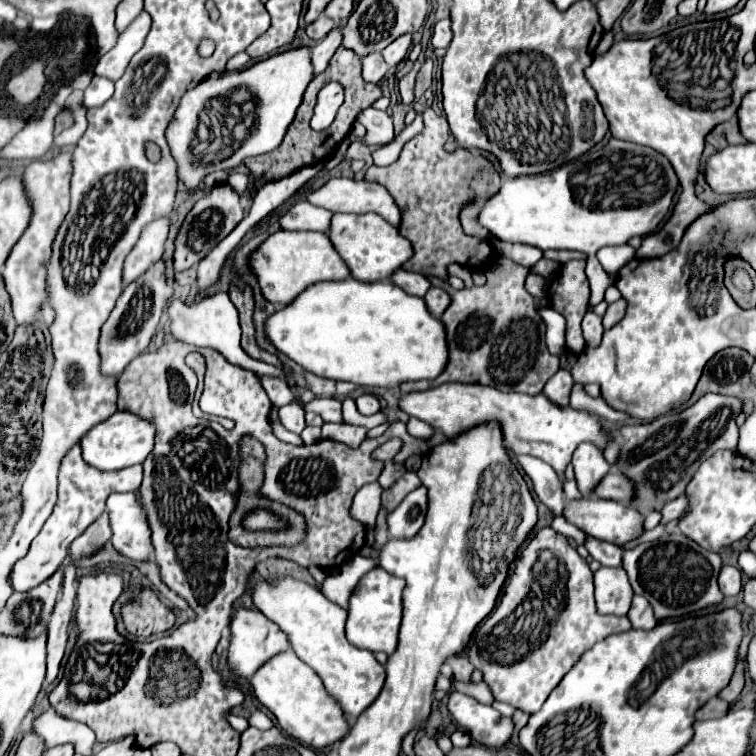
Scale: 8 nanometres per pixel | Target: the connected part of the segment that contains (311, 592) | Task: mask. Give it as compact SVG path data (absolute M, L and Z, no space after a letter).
M291 576L275 582L257 582L253 586L253 602L269 620L287 632L295 654L309 664L323 680L329 694L343 706L349 718L357 718L379 696L385 682L385 668L375 660L373 652L351 646L345 636L347 612L327 600L321 590Z

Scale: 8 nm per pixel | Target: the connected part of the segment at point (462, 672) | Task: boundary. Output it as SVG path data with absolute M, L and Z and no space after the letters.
M453 656L447 660L447 664L451 666L455 680L457 682L471 682L471 674L473 674L473 666L469 664L469 660L465 656Z

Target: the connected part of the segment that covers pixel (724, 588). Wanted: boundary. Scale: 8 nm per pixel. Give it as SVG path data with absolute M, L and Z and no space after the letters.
M723 566L719 572L719 588L723 596L737 596L741 590L741 570L735 566Z

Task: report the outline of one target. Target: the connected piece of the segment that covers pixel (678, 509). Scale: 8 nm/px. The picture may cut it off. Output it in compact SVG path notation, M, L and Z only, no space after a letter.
M679 496L679 498L675 498L671 504L665 504L663 510L661 510L661 514L663 514L661 524L667 524L667 522L671 522L673 518L679 518L679 516L685 512L685 508L687 508L687 496Z

